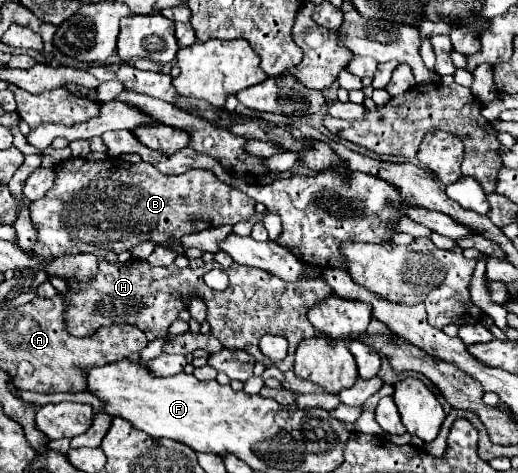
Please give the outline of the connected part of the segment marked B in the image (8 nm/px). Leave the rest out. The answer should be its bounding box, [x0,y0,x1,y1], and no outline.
[30,158,256,258]

